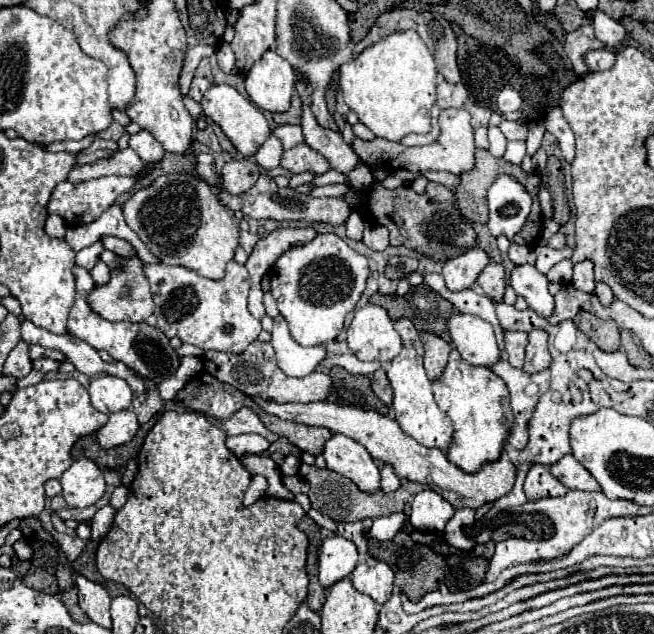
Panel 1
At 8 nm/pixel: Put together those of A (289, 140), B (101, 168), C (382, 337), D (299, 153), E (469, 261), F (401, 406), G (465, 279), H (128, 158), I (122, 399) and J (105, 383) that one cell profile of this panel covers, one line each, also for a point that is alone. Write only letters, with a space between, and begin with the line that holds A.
A
B H
C
D
E G
F
I J

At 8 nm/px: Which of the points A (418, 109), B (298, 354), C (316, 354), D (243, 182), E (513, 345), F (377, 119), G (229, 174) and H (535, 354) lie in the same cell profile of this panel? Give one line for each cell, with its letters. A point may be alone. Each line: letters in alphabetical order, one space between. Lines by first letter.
A F
B C
D G
E
H

